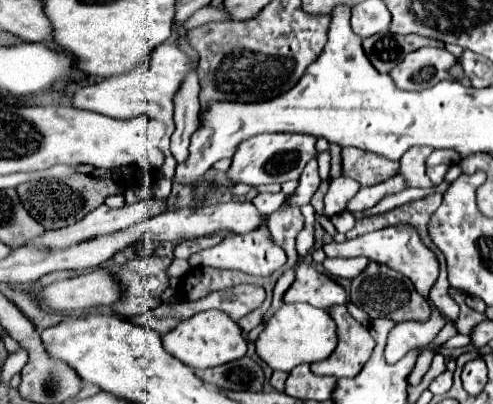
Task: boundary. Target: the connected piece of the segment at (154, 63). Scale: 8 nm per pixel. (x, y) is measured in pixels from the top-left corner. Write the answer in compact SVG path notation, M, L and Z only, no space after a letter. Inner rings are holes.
M166 41L164 45L156 47L150 53L148 67L136 67L136 71L130 71L130 73L124 73L124 75L114 75L114 77L108 77L100 83L82 87L74 95L72 105L76 109L102 113L102 115L114 117L114 119L128 119L128 117L132 119L132 117L138 117L138 115L148 115L148 117L158 119L164 125L168 125L168 134L164 134L159 143L159 149L164 153L165 161L162 167L157 169L157 174L155 173L154 177L156 180L172 179L177 166L176 160L169 151L170 136L174 131L174 95L176 95L176 89L180 89L182 79L192 69L194 69L192 59L184 51L180 51L174 41Z

